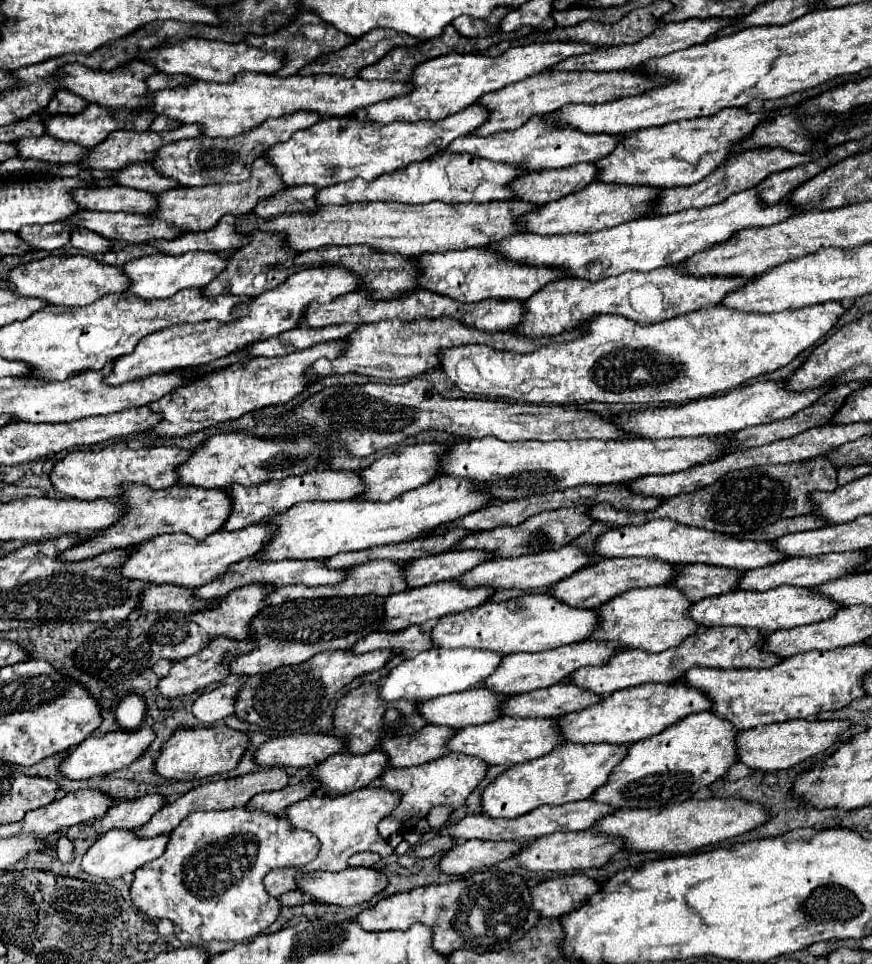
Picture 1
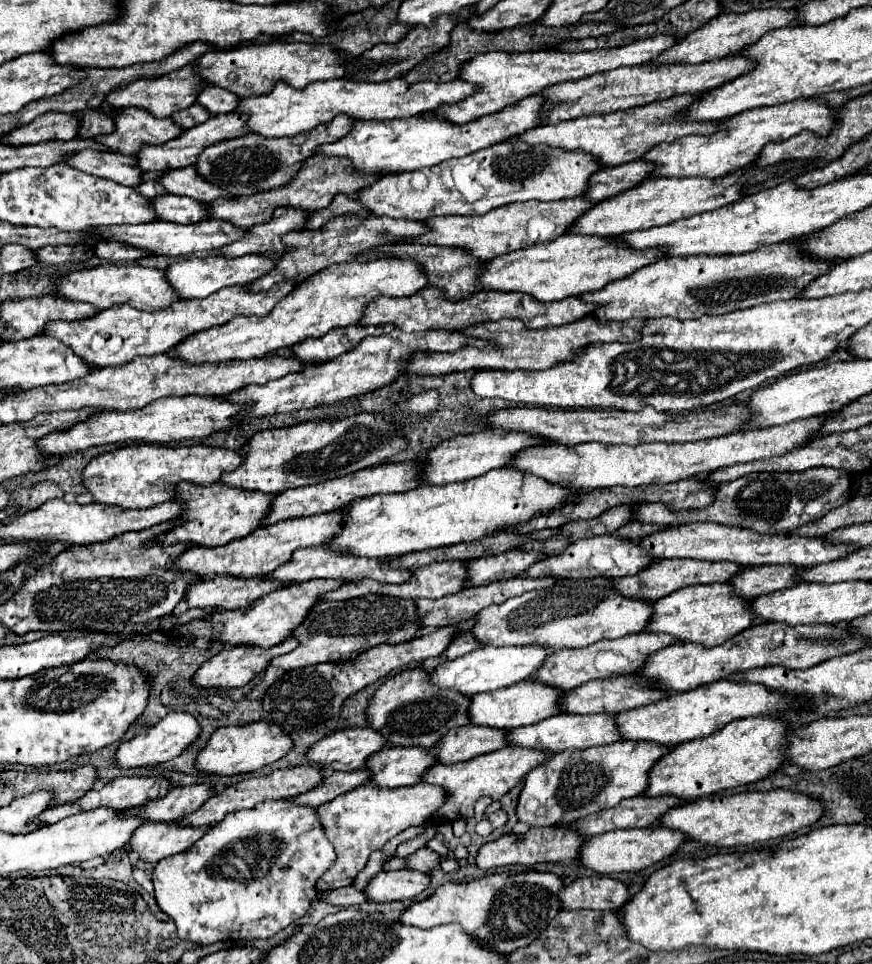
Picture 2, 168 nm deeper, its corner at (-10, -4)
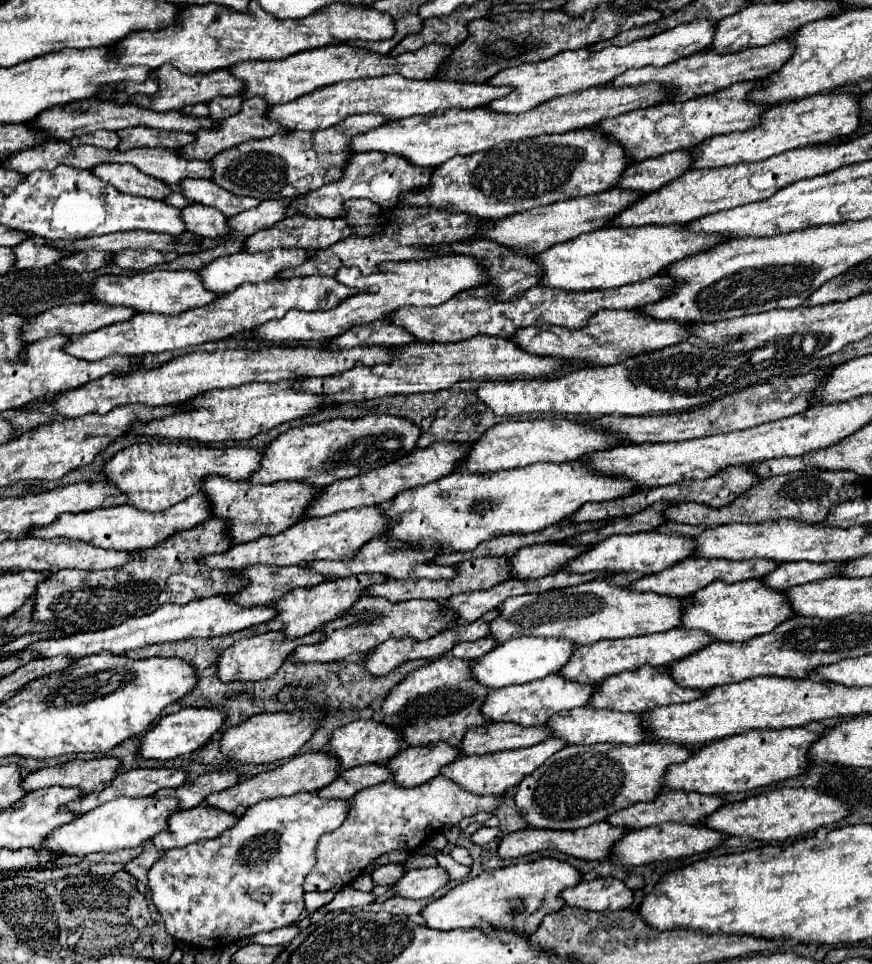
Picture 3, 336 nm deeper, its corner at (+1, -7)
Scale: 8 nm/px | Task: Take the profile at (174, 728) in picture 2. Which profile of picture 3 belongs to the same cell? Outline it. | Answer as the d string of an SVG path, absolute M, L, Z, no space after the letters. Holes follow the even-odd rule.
M182 707L176 713L164 715L146 735L140 747L140 755L146 759L174 759L186 753L192 753L200 747L204 747L214 733L220 731L220 727L226 721L226 711L216 707Z

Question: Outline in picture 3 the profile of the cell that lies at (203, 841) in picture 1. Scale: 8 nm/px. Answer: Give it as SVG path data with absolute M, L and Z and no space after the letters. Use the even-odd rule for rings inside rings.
M316 793L266 799L250 807L240 821L220 837L166 851L164 857L148 871L148 885L152 889L152 901L166 923L168 935L178 941L186 941L188 945L216 947L296 923L304 909L302 883L316 865L316 841L320 835L338 829L346 819L348 809L348 799L324 799Z

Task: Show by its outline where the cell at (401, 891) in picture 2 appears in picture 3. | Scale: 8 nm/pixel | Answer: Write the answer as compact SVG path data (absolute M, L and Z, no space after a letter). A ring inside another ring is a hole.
M440 865L430 869L412 869L394 885L394 891L408 899L426 899L446 887L448 881L448 873Z

